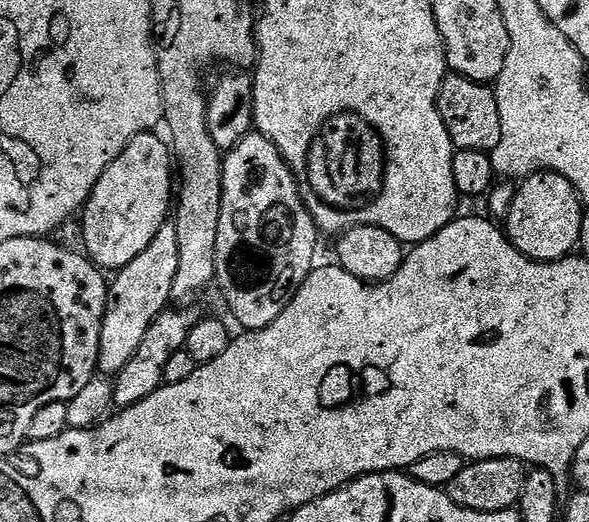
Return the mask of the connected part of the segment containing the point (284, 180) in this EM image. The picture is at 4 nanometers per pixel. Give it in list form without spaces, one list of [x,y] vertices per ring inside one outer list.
[[[257,130],[250,131],[231,152],[225,153],[222,161],[220,230],[216,233],[216,274],[214,275],[216,288],[222,291],[222,296],[226,299],[226,304],[230,307],[231,314],[243,324],[241,326],[243,329],[255,332],[272,322],[276,322],[276,318],[280,318],[280,314],[284,314],[284,310],[288,306],[288,302],[292,302],[296,290],[300,290],[300,286],[308,278],[308,274],[313,272],[316,267],[314,251],[318,248],[318,239],[320,239],[318,227],[314,224],[312,214],[306,209],[306,204],[302,201],[302,195],[298,189],[298,184],[294,181],[292,170],[286,164],[286,160],[280,154],[280,150],[276,150],[274,143],[266,136],[263,136],[261,132]]]

